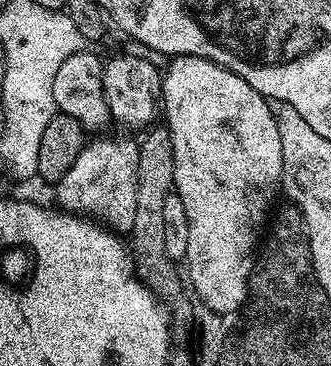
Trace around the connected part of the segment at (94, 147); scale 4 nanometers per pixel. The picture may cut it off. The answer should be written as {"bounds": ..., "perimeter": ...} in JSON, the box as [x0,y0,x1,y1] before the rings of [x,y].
{"bounds":[56,135,139,233],"perimeter":[[[104,135],[90,138],[79,153],[79,157],[75,159],[75,165],[71,165],[71,169],[56,183],[56,206],[62,211],[92,217],[118,233],[129,233],[135,225],[135,193],[139,193],[138,140],[136,138],[112,139],[111,136]]]}

